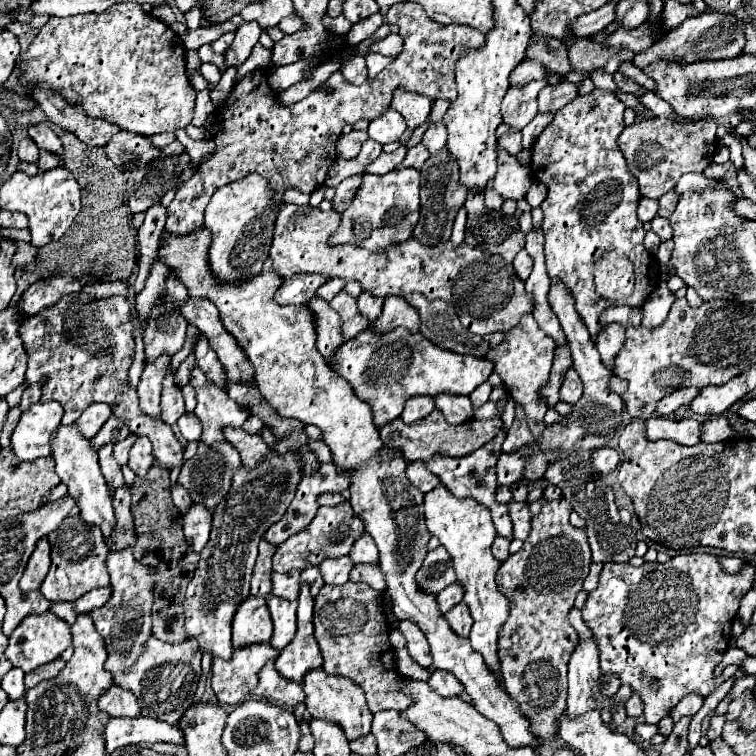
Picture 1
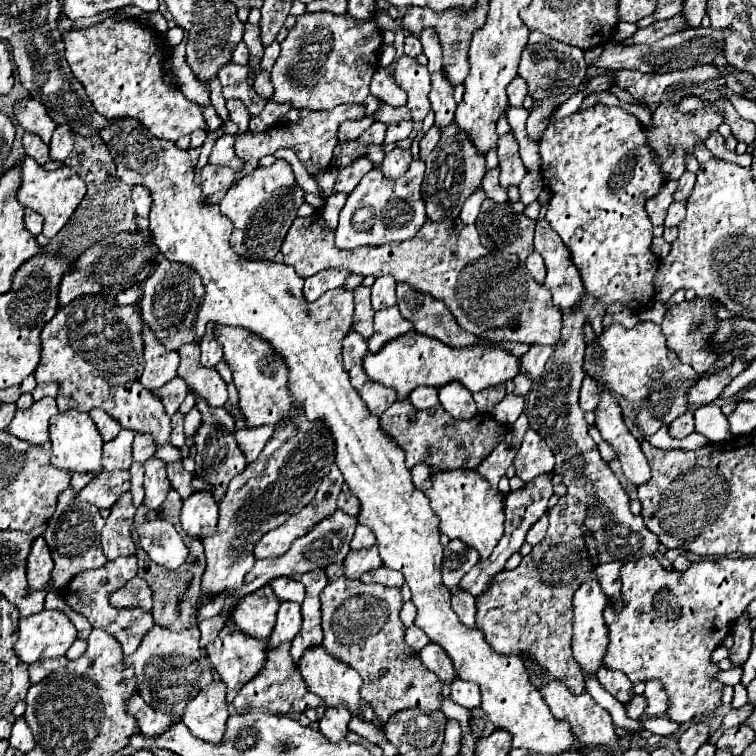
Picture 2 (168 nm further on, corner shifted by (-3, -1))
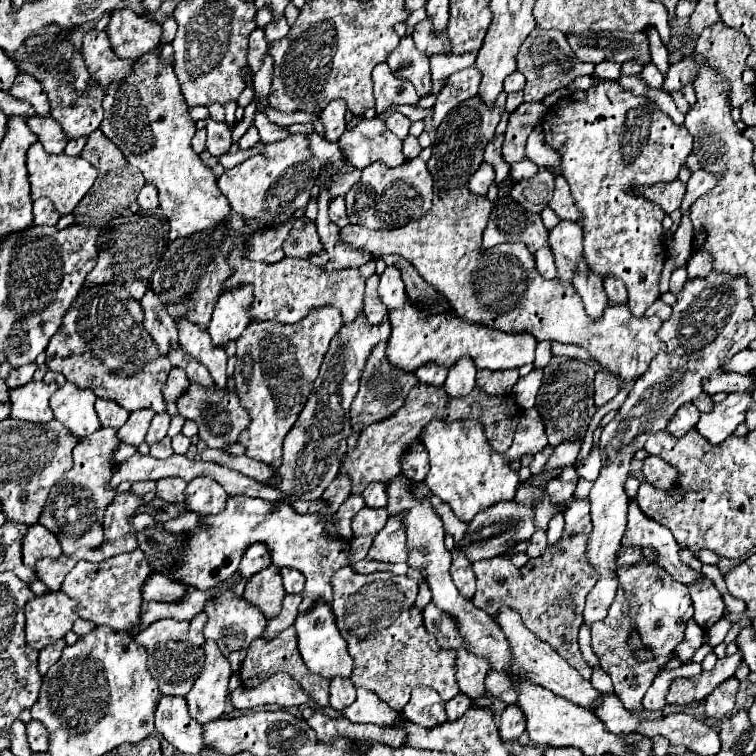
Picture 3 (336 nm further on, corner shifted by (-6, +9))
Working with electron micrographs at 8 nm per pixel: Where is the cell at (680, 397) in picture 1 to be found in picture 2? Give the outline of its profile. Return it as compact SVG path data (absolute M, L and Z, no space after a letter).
M734 362L730 364L726 370L710 376L710 378L700 378L698 382L694 382L688 390L686 390L686 402L688 406L704 406L710 404L718 398L718 394L722 392L722 386L726 386L726 382L730 382L730 378L734 378L734 374L738 374L738 370L744 370L748 366L748 362Z

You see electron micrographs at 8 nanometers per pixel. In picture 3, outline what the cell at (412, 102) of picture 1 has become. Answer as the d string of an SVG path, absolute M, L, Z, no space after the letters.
M411 34L403 36L399 46L387 58L389 68L397 68L395 76L409 80L421 96L431 94L431 76L429 76L429 58L425 52L419 52L413 44Z

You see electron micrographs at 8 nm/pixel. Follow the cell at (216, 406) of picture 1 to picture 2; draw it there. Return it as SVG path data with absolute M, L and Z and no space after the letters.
M196 342L182 344L180 350L180 366L178 376L186 380L186 384L208 402L210 408L224 408L228 402L228 390L226 382L220 378L216 370L204 368L196 362L200 362L200 350Z

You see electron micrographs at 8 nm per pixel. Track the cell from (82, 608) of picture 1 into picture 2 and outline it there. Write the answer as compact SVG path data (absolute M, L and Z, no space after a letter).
M138 576L130 578L130 582L126 582L122 588L118 588L116 592L112 592L108 596L108 600L110 600L112 606L118 606L118 608L142 606L146 610L152 610L152 594L150 594L150 588Z

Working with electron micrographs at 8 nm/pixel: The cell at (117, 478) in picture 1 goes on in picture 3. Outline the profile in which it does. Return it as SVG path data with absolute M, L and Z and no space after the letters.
M135 410L131 412L129 420L119 428L119 438L125 442L125 444L133 444L133 446L139 446L147 434L147 428L153 420L155 412L153 410Z

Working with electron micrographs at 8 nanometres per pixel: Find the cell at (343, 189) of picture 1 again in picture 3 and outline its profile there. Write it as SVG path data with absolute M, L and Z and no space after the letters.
M337 198L335 202L331 202L331 206L329 206L329 218L339 228L345 228L349 224L347 212L345 212L345 200L343 198Z

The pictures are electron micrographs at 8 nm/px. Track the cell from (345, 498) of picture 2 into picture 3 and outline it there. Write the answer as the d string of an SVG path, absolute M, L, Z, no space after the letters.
M373 482L365 488L363 498L367 502L367 506L385 506L387 504L387 484L381 482Z

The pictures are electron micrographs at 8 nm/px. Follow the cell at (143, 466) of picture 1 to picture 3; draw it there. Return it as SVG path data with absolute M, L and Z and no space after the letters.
M165 478L165 480L157 482L157 496L161 500L165 500L165 502L179 504L179 502L185 502L185 488L187 488L185 480L181 480L181 478Z

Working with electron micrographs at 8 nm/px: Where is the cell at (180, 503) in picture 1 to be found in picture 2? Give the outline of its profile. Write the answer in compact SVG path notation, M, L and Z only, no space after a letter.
M182 462L168 464L166 470L168 470L170 484L178 490L178 494L180 494L182 498L188 498L188 496L192 494L192 474L182 468Z

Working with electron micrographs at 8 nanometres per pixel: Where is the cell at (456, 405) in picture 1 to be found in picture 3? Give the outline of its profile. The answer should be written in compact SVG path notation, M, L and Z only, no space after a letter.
M463 356L461 360L457 360L457 364L453 364L445 380L445 390L449 392L449 396L455 396L455 398L467 396L475 388L475 372L477 368L469 356Z

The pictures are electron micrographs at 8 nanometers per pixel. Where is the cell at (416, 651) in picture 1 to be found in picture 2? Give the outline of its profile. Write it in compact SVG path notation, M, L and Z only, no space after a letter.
M434 642L426 644L418 652L418 656L420 656L422 664L428 670L432 670L440 680L446 680L446 684L450 684L454 680L456 674L454 674L454 668L450 666L450 658L446 658L446 652L438 644L434 644Z

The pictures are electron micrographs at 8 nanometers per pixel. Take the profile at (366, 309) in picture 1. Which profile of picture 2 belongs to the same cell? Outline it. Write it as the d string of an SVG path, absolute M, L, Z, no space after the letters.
M390 276L376 278L372 284L372 310L390 308L396 304L396 282Z

